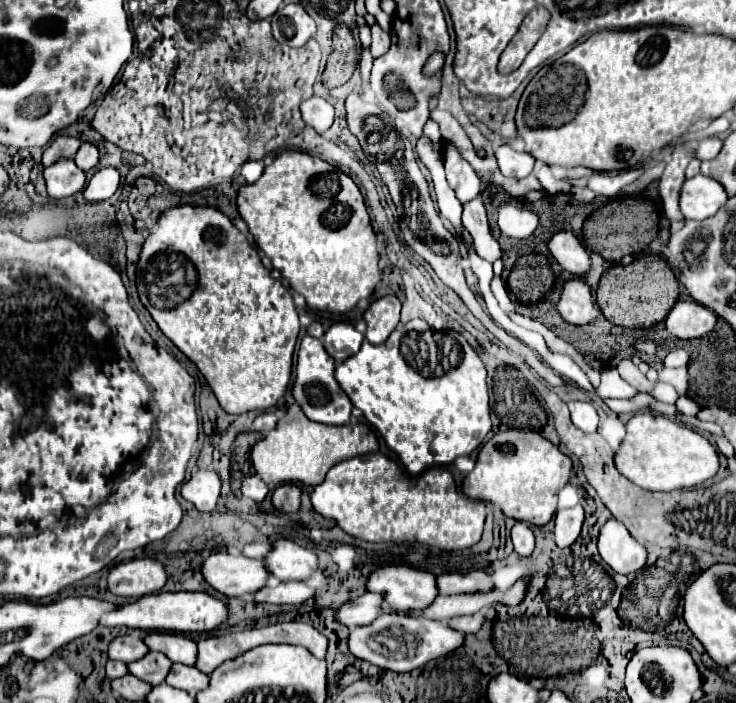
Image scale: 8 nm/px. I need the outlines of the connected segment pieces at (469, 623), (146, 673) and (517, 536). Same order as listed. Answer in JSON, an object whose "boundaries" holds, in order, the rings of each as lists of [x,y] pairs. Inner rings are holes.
{"boundaries":[[[[482,611],[474,613],[474,615],[462,615],[462,617],[450,619],[450,627],[458,629],[462,633],[478,633],[484,623],[486,623],[486,617]]],[[[150,651],[142,659],[128,665],[128,671],[132,675],[136,675],[138,679],[152,683],[152,685],[162,683],[166,679],[166,675],[170,673],[170,669],[172,669],[172,661],[158,651]]],[[[518,521],[514,527],[512,527],[512,543],[514,543],[514,551],[522,557],[530,557],[532,551],[534,551],[534,533],[532,529]],[[530,531],[530,533],[528,533]]]]}

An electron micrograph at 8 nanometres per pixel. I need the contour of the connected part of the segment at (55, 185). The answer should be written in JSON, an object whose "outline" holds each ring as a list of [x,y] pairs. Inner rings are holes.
{"outline":[[[60,159],[58,163],[44,169],[44,179],[48,187],[48,195],[54,199],[70,197],[82,191],[86,183],[86,175],[82,169],[76,167],[72,159]]]}

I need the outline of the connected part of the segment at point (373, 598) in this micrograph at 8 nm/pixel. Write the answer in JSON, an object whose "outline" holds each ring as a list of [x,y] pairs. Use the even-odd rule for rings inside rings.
{"outline":[[[364,593],[362,597],[356,597],[348,603],[344,603],[336,617],[338,621],[346,623],[350,629],[358,627],[358,625],[366,625],[372,623],[376,617],[380,617],[386,609],[386,599],[378,593]]]}

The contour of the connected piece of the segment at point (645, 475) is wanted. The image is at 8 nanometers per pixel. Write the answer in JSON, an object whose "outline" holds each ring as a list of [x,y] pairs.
{"outline":[[[652,411],[636,413],[626,423],[626,437],[614,455],[614,463],[626,479],[650,491],[674,491],[684,487],[692,489],[694,485],[702,485],[712,479],[720,469],[716,445],[684,423],[664,415],[654,415]]]}

